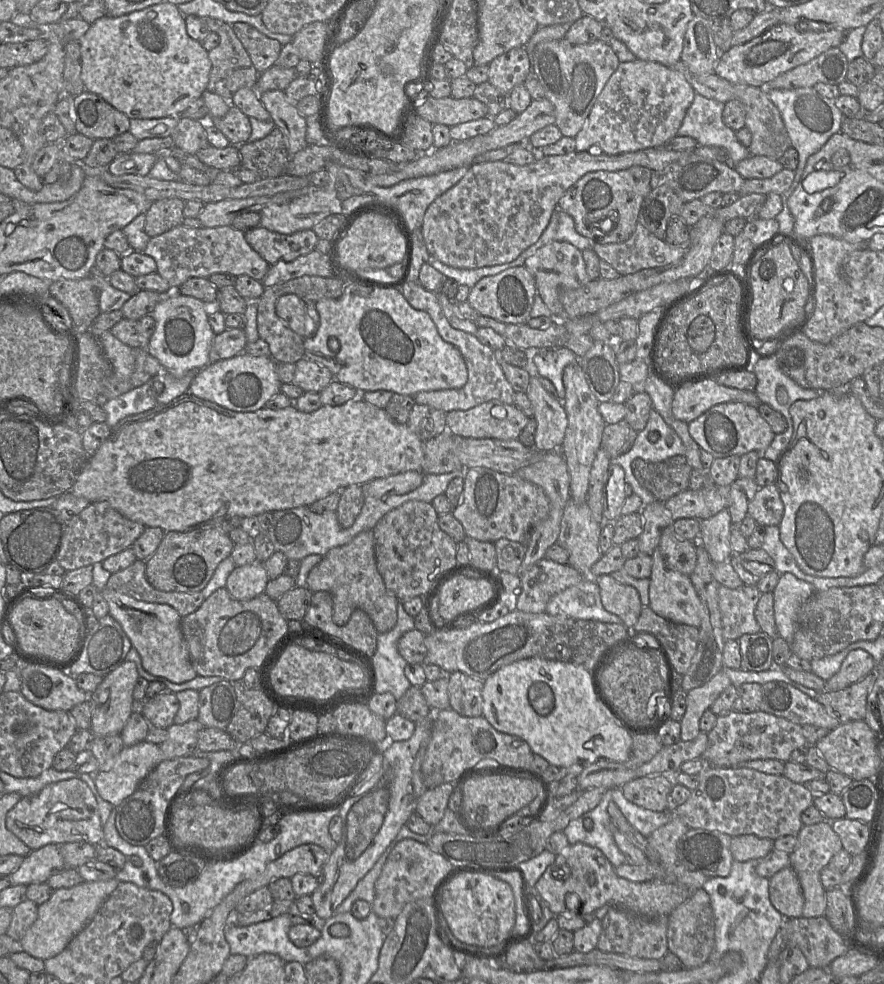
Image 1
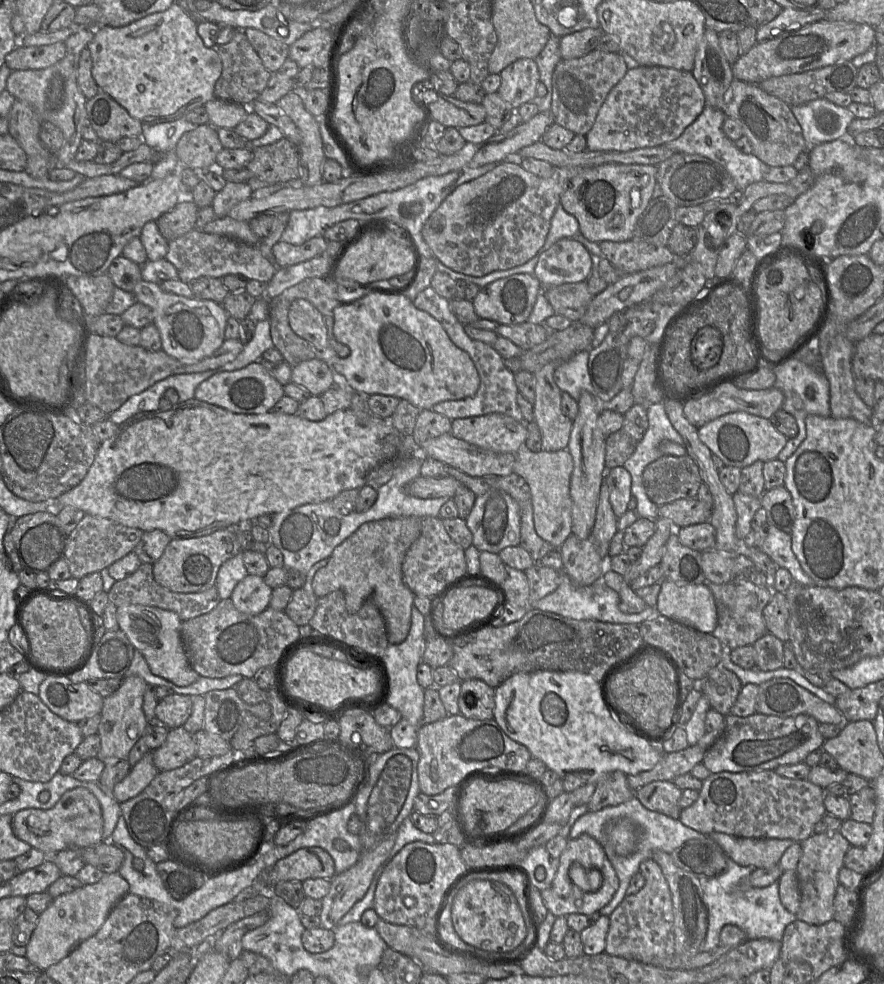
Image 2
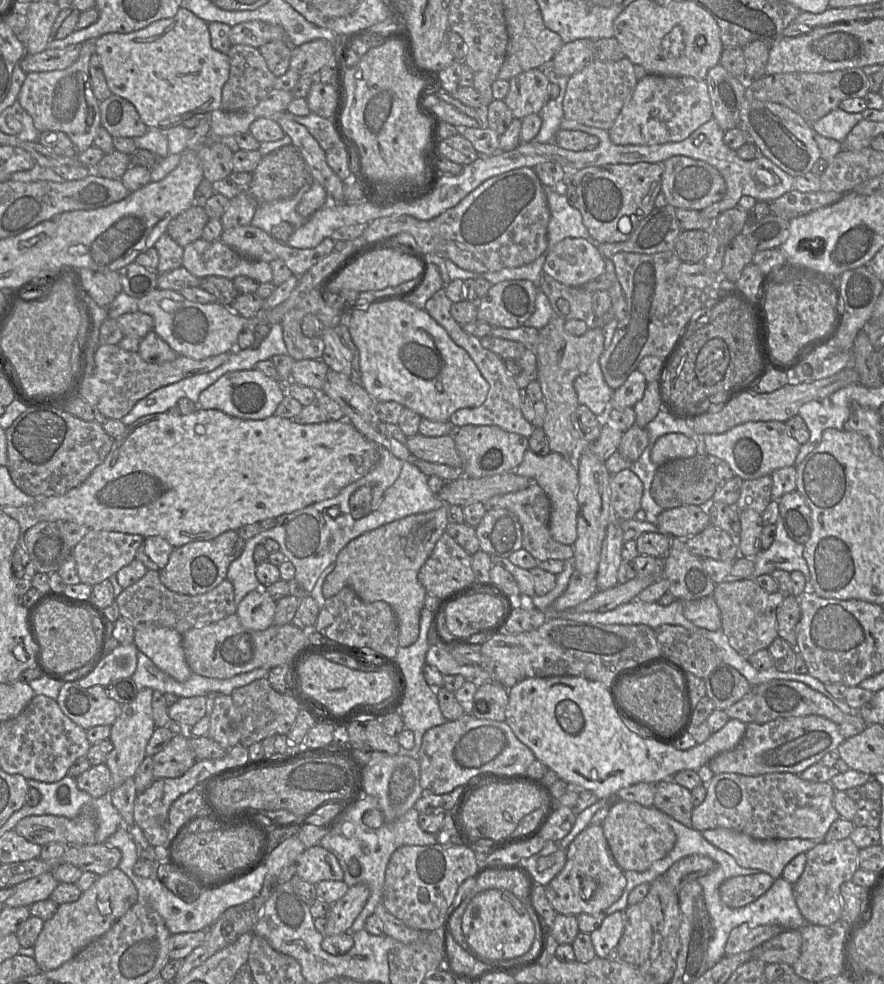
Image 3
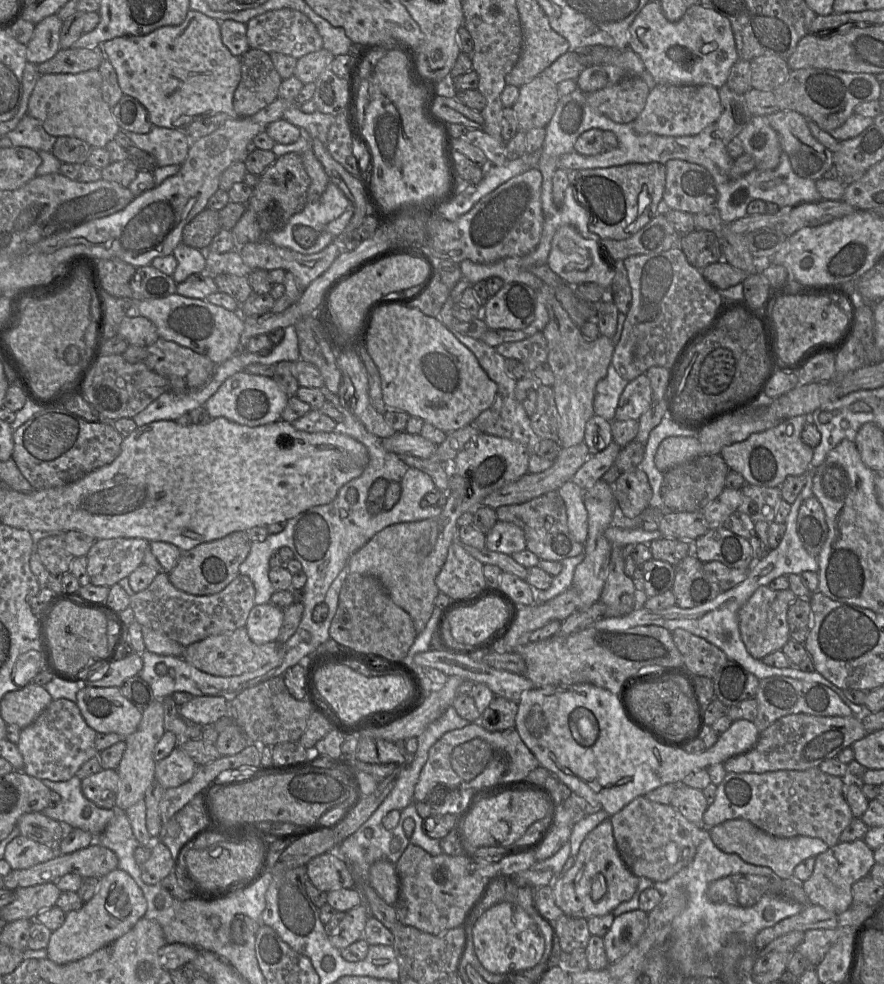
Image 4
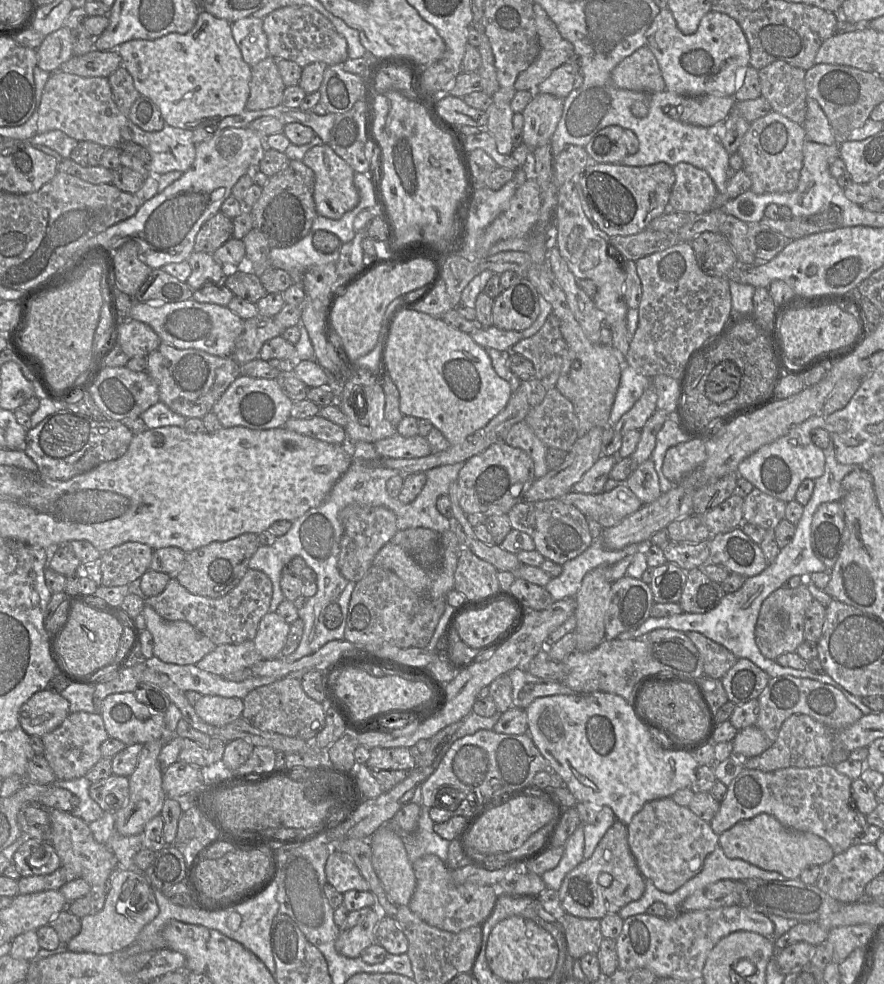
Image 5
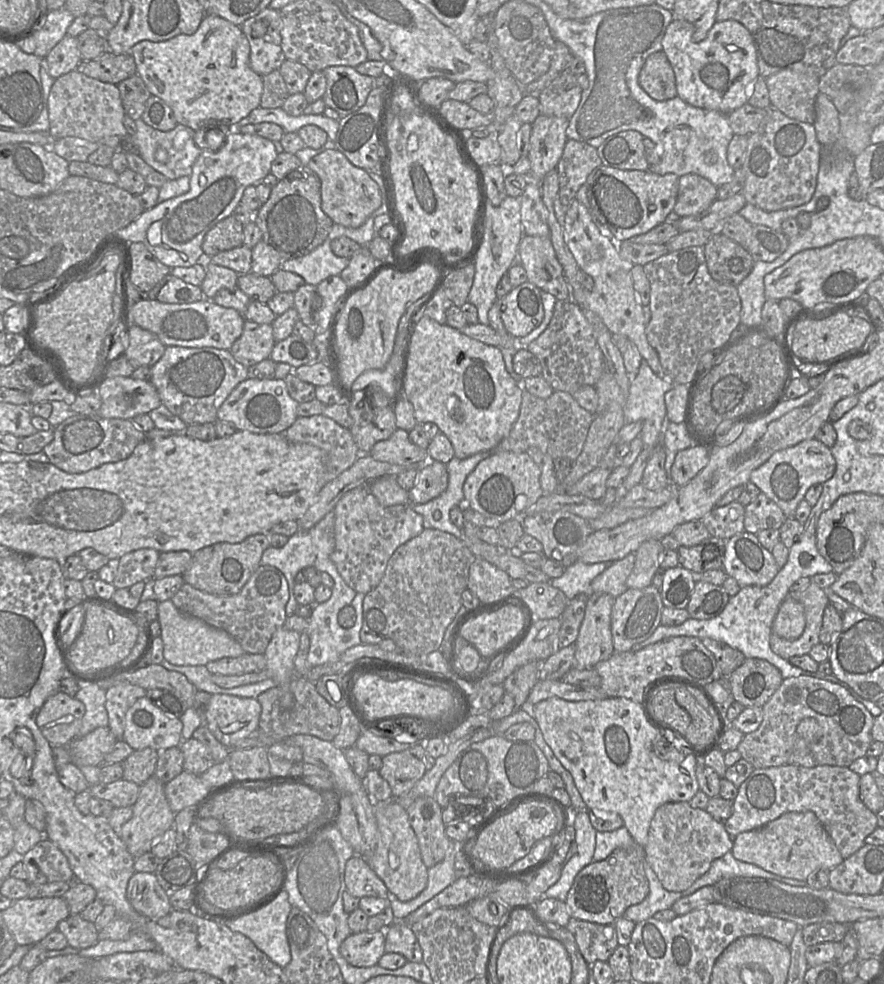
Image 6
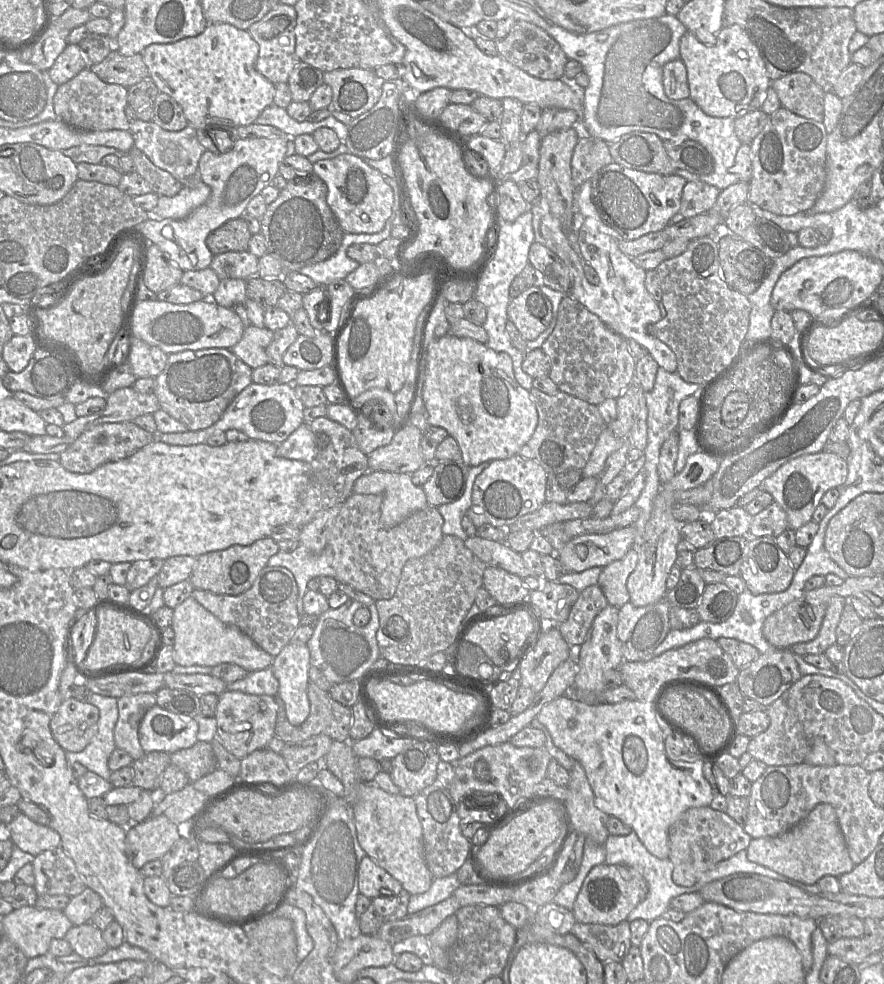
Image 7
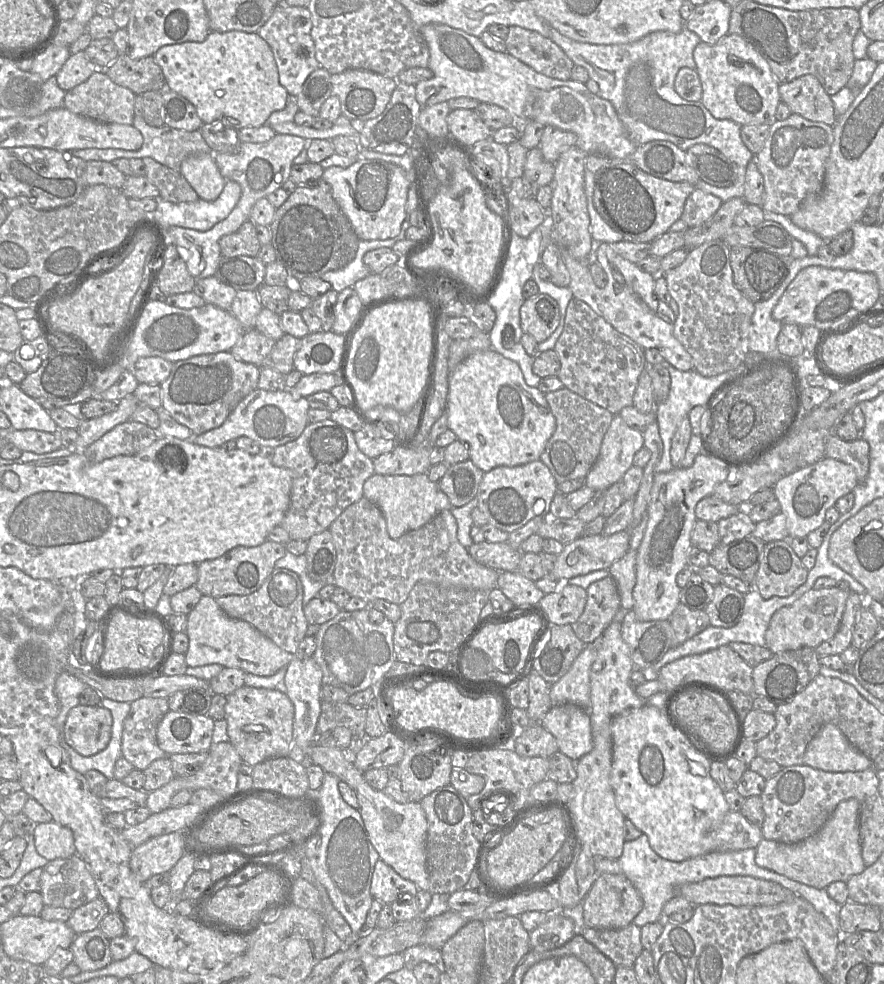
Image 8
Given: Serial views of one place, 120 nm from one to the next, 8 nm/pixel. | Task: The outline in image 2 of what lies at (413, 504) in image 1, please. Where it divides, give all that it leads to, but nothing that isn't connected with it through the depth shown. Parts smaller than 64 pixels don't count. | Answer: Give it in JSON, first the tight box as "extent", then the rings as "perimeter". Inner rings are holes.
{"extent":[402,517,469,596],"perimeter":[[[439,517],[421,518],[421,533],[407,551],[402,563],[403,580],[415,596],[432,596],[452,582],[469,574],[465,553],[448,535]]]}

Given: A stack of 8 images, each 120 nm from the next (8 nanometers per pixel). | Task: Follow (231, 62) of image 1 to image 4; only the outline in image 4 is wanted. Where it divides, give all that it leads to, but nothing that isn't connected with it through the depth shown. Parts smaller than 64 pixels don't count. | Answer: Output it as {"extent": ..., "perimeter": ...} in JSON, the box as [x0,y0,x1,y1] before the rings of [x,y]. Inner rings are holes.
{"extent":[233,49,282,117],"perimeter":[[[249,49],[240,57],[241,79],[233,97],[237,117],[250,117],[278,98],[282,78],[270,55]]]}

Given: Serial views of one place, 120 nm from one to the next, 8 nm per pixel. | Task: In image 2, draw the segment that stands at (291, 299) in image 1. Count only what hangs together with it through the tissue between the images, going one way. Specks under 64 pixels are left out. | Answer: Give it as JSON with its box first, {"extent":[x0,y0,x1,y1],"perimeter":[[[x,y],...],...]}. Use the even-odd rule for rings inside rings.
{"extent":[288,300,338,362],"perimeter":[[[294,300],[288,311],[289,325],[296,335],[315,349],[315,357],[324,362],[338,356],[329,343],[323,315],[307,300]]]}

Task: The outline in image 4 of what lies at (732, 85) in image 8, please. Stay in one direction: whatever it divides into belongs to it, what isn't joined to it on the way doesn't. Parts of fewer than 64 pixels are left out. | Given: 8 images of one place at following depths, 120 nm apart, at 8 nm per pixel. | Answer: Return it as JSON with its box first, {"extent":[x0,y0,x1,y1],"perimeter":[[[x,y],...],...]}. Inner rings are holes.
{"extent":[628,1,740,88],"perimeter":[[[648,1],[629,28],[628,47],[641,58],[655,82],[666,85],[711,85],[720,88],[726,84],[730,69],[740,59],[729,20],[701,4],[689,7],[679,21],[670,22],[659,2]]]}

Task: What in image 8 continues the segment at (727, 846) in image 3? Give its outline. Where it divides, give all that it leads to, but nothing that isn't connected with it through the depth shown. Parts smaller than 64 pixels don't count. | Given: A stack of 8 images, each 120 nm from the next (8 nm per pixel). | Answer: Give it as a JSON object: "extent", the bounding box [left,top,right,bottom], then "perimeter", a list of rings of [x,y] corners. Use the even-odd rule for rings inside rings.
{"extent":[756,798,866,889],"perimeter":[[[851,798],[840,802],[824,826],[811,837],[798,843],[762,839],[756,847],[758,866],[818,889],[835,881],[847,882],[866,868],[862,858],[859,833],[860,803]]]}

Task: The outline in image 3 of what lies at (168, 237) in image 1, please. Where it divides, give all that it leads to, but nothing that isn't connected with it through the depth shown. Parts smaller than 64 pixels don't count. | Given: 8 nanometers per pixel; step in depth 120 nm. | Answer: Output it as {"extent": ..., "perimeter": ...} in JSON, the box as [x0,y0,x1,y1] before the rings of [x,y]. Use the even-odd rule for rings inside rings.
{"extent":[182,237,273,284],"perimeter":[[[201,237],[183,249],[182,267],[198,278],[221,276],[232,280],[237,276],[247,276],[260,284],[272,282],[273,273],[268,262],[247,258],[221,240],[207,241]]]}

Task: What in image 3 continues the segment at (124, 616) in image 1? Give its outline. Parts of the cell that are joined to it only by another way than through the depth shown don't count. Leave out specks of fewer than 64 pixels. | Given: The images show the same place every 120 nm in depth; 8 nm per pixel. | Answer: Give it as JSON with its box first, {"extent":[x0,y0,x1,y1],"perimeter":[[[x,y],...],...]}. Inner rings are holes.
{"extent":[134,624,192,682],"perimeter":[[[155,624],[135,625],[134,644],[163,672],[179,682],[192,674],[182,646],[182,635]]]}

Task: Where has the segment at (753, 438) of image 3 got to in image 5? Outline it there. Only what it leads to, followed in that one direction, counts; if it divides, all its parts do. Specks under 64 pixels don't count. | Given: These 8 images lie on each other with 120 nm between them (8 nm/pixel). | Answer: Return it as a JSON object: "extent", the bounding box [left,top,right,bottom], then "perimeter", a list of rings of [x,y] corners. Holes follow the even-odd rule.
{"extent":[738,415,826,502],"perimeter":[[[816,415],[793,427],[786,435],[772,443],[763,445],[745,458],[738,466],[739,476],[746,478],[753,486],[765,494],[784,502],[795,499],[797,489],[805,479],[817,479],[825,471],[824,451],[811,440],[813,429],[826,429],[823,415]]]}

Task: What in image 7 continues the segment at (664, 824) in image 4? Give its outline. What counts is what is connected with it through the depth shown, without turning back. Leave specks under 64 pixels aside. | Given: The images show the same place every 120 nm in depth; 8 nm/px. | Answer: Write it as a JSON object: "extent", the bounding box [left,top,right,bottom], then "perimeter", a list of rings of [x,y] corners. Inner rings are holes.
{"extent":[669,807,752,886],"perimeter":[[[706,807],[686,810],[669,829],[669,857],[673,863],[672,880],[679,886],[692,886],[718,862],[746,850],[752,837],[742,825],[722,811]]]}

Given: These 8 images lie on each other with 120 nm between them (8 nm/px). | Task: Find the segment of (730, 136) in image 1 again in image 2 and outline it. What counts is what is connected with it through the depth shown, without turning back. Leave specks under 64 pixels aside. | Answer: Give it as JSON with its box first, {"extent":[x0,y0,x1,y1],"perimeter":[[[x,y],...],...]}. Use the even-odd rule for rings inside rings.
{"extent":[664,104,769,190],"perimeter":[[[706,104],[701,114],[685,128],[678,138],[664,145],[675,153],[697,154],[720,164],[730,174],[738,190],[744,190],[748,185],[762,181],[769,166],[752,153],[741,152],[735,143],[724,134],[722,124],[725,117],[721,109]]]}

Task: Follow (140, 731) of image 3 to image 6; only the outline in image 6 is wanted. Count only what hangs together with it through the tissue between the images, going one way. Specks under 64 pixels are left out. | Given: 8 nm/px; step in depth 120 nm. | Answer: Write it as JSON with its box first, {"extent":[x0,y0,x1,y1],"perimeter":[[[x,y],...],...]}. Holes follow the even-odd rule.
{"extent":[120,776,175,858],"perimeter":[[[151,776],[142,785],[136,802],[132,805],[131,818],[122,825],[120,838],[128,852],[137,858],[146,852],[150,852],[154,843],[169,829],[173,827],[175,813],[171,810],[164,791],[164,784]]]}

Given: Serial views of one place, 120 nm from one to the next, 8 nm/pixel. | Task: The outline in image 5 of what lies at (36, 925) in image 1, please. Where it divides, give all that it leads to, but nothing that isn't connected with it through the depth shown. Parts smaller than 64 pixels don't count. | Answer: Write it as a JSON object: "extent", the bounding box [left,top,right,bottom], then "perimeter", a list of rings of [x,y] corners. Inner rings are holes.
{"extent":[66,867,159,954],"perimeter":[[[119,867],[114,870],[108,880],[104,907],[99,912],[81,918],[81,931],[66,944],[67,950],[110,954],[134,944],[142,929],[159,913],[153,886],[146,878]]]}

